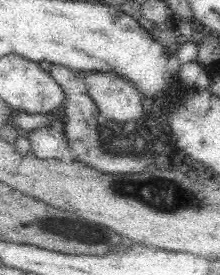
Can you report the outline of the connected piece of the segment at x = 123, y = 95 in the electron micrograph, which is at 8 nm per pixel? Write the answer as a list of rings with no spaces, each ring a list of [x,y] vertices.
[[[87,72],[84,82],[99,112],[112,121],[136,121],[146,112],[143,95],[127,80],[113,73]]]

